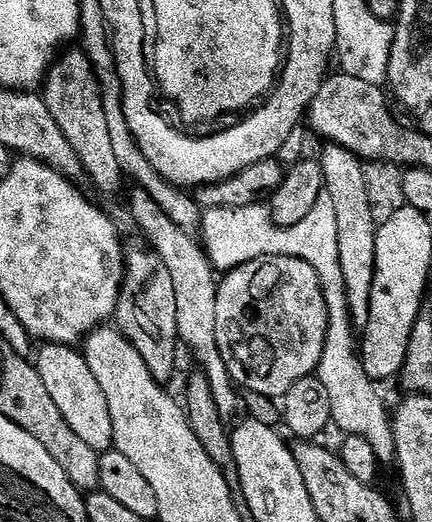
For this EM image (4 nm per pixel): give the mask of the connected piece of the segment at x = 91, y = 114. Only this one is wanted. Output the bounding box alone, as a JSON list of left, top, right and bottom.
[43,49,127,196]

